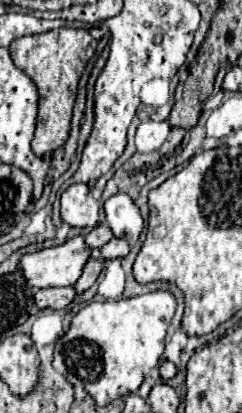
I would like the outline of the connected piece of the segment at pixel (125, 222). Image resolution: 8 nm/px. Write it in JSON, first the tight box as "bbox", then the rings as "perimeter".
{"bbox":[104,192,144,244],"perimeter":[[[120,192],[110,196],[104,202],[104,210],[106,210],[106,224],[112,228],[114,236],[126,236],[130,240],[130,244],[134,244],[144,228],[144,220],[140,216],[140,208],[136,206],[136,202]]]}

